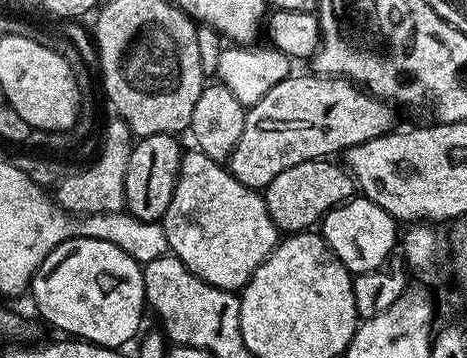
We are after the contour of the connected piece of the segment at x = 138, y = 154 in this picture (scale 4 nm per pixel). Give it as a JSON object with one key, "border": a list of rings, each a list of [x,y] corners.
{"border":[[[173,133],[148,135],[131,148],[128,171],[124,179],[126,192],[124,209],[136,219],[161,222],[168,211],[168,203],[172,203],[172,195],[178,182],[178,168],[182,166],[184,152],[183,146],[178,146],[178,140]]]}

